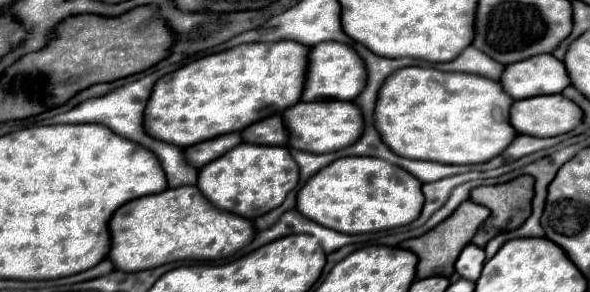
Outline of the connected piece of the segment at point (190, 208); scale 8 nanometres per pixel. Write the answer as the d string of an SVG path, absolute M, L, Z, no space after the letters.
M197 186L167 188L161 194L149 194L127 202L113 214L109 230L109 260L115 270L121 272L151 270L177 260L221 260L247 246L255 236L249 220L221 212Z

